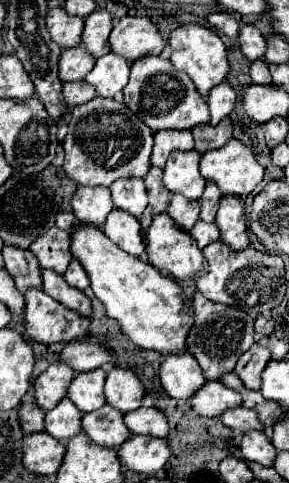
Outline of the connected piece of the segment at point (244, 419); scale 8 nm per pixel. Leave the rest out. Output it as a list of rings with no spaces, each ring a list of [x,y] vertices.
[[[235,407],[229,409],[227,413],[223,413],[223,417],[219,417],[223,421],[225,427],[237,429],[239,433],[251,431],[251,429],[263,429],[259,423],[259,417],[253,409],[245,409],[245,407]]]

